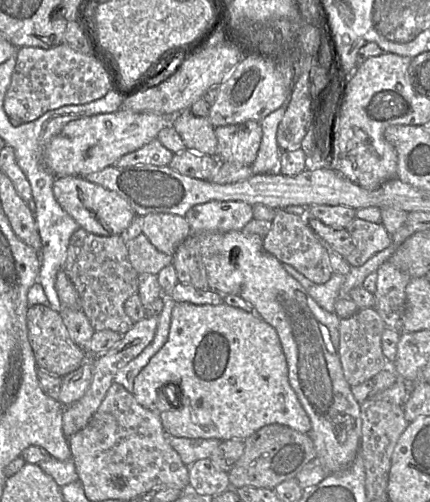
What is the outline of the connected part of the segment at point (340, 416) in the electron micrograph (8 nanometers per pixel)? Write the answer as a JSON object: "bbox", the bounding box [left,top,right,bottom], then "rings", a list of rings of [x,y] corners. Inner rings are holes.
{"bbox":[204,231,361,473],"rings":[[[243,231],[220,233],[213,253],[204,258],[209,290],[222,296],[238,295],[252,305],[256,314],[277,332],[288,366],[288,380],[311,422],[310,436],[317,458],[328,473],[347,468],[358,455],[361,441],[361,404],[354,398],[351,386],[344,377],[339,348],[341,319],[335,312],[324,310],[308,291],[283,267],[283,264],[263,248],[263,237]]]}

